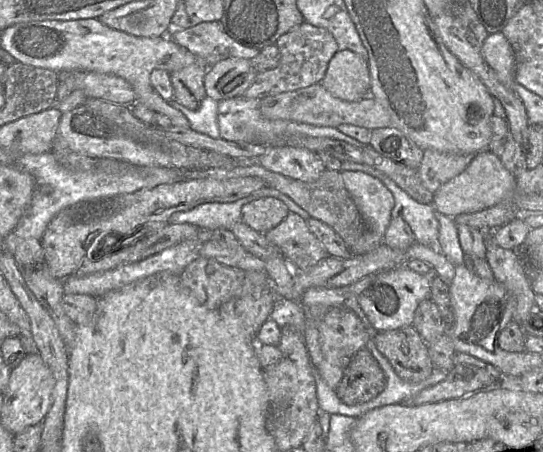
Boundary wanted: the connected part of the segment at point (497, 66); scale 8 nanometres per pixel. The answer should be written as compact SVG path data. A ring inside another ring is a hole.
M501 32L489 33L483 43L481 53L500 82L513 89L515 55L506 37Z

